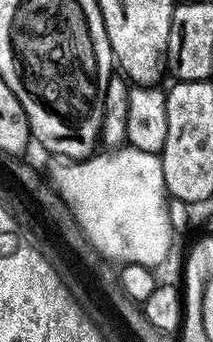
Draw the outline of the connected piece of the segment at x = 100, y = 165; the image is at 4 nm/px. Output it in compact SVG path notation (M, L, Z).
M131 148L109 149L108 154L93 153L83 160L67 158L63 162L55 162L51 159L53 178L63 197L68 198L71 207L68 211L80 214L80 227L91 234L96 246L105 254L116 255L125 262L133 262L153 268L165 259L167 252L174 245L174 229L168 211L170 195L164 187L162 176L162 160L159 154L142 152Z

